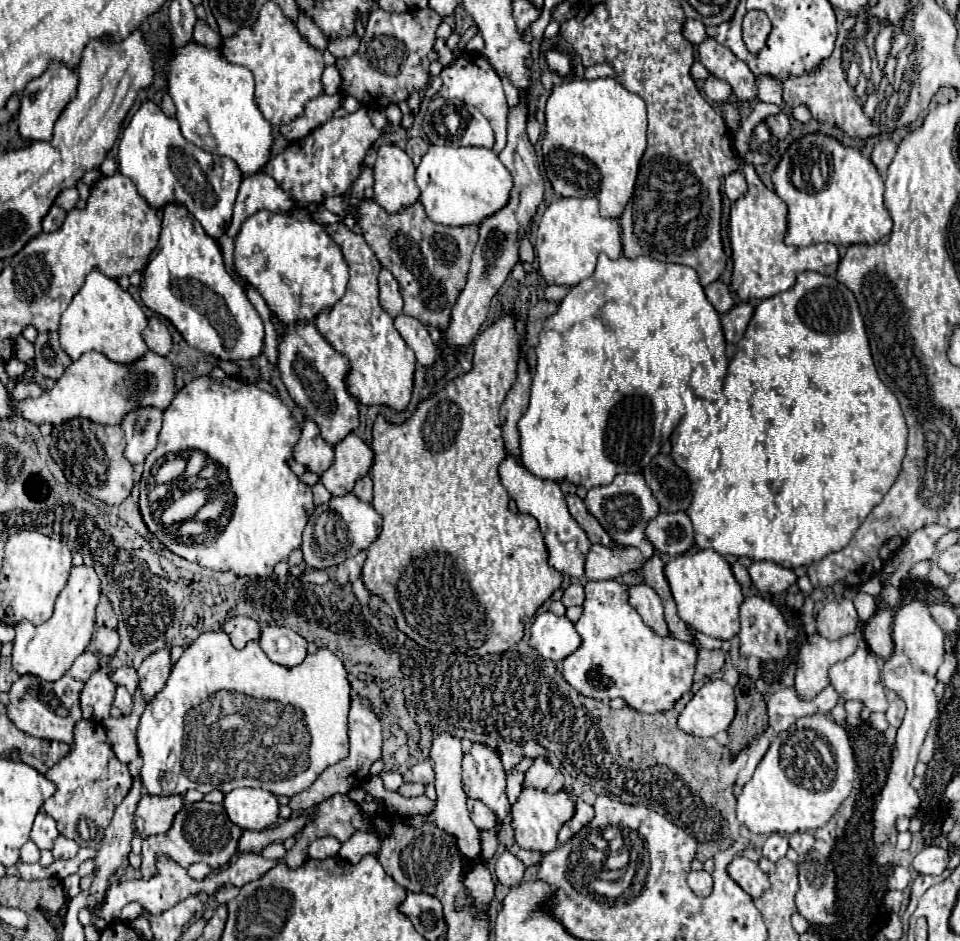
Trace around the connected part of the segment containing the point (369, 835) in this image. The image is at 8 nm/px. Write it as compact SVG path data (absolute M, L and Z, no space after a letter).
M357 830L341 844L339 856L347 862L359 862L365 854L377 854L381 848L381 838L375 830Z

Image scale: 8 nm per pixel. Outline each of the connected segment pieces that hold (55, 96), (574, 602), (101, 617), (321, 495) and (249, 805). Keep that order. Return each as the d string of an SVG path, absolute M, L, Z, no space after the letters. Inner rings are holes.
M51 62L51 66L41 76L31 80L27 88L21 92L21 108L17 114L19 134L29 140L51 140L53 124L59 118L61 110L75 96L75 92L77 92L77 72L69 70L65 64Z
M573 582L565 592L563 592L563 598L561 598L561 602L563 602L563 606L581 606L583 604L583 600L585 600L585 594L583 594L583 586L579 584L579 582Z
M101 596L101 602L97 606L97 626L107 626L107 628L117 628L117 616L111 608L111 602L107 596Z
M319 482L312 486L312 492L315 506L326 503L332 498L328 490Z
M235 788L225 794L225 812L241 830L265 830L279 816L275 794L257 788Z

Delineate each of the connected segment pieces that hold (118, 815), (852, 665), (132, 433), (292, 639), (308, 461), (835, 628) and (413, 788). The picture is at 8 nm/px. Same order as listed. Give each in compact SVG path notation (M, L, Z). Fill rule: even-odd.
M135 776L129 794L115 808L111 824L105 828L105 836L95 856L97 872L95 872L91 892L89 892L89 906L95 906L103 900L107 884L111 884L113 874L117 872L121 864L125 864L125 858L131 852L131 838L133 838L131 822L135 816L135 808L141 800L141 792L143 792L143 784L139 776Z
M857 648L849 658L833 664L829 678L843 700L861 700L871 712L887 710L881 672L869 648Z
M139 408L123 418L125 430L125 458L131 464L143 464L157 446L163 412L157 408Z
M267 626L261 630L259 644L263 652L287 668L301 664L307 656L307 640L287 626Z
M305 420L303 424L303 432L295 446L293 458L317 476L321 476L333 464L333 446L321 438L319 428L315 428L311 420Z
M849 598L829 600L823 610L817 614L817 632L827 640L839 640L851 632L855 632L859 624L859 616Z
M403 782L401 784L401 788L397 790L401 796L407 796L407 798L411 798L411 796L421 796L425 792L425 785L420 783L409 783ZM419 790L419 792L417 792Z

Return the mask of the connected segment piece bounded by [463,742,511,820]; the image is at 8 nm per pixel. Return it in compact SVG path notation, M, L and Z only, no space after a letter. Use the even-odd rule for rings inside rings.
M473 742L471 750L463 754L463 768L475 772L475 798L487 802L499 820L503 820L511 804L507 800L507 770L501 762L501 754L487 744Z

